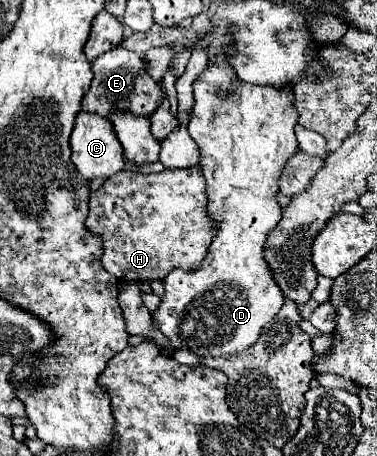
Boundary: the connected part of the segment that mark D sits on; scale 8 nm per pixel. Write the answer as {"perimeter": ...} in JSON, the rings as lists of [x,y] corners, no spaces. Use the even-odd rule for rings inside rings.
{"perimeter":[[[218,56],[212,60],[212,66],[208,66],[194,82],[194,114],[188,122],[188,132],[192,136],[192,140],[198,144],[200,148],[200,170],[202,170],[202,176],[206,180],[206,196],[208,196],[208,218],[214,222],[214,228],[216,228],[216,236],[212,238],[210,246],[208,246],[208,254],[202,262],[202,268],[196,270],[196,272],[184,272],[184,270],[172,270],[168,274],[168,278],[164,280],[164,288],[166,288],[166,296],[160,300],[160,306],[158,310],[152,314],[152,318],[158,322],[158,328],[162,330],[162,334],[172,342],[174,348],[188,348],[192,350],[196,356],[230,356],[230,354],[240,354],[240,350],[246,350],[246,346],[252,346],[256,340],[258,340],[258,334],[260,330],[278,314],[278,310],[282,308],[284,304],[284,296],[282,296],[282,290],[280,286],[276,284],[274,280],[274,274],[268,266],[268,262],[264,260],[264,242],[268,238],[268,234],[278,226],[280,218],[282,218],[282,206],[278,204],[276,200],[276,194],[278,194],[278,178],[280,178],[280,172],[282,168],[286,166],[286,162],[294,156],[294,152],[298,150],[298,142],[294,138],[294,122],[298,122],[298,112],[294,110],[294,94],[290,94],[290,88],[286,90],[274,90],[272,86],[266,88],[266,86],[252,86],[252,84],[242,84],[238,82],[238,78],[234,78],[234,74],[230,74],[230,70],[226,70],[226,60],[224,56]],[[216,86],[230,86],[230,90],[234,90],[236,94],[232,94],[228,100],[226,100],[226,106],[222,106],[222,98],[214,98],[214,88]]]}

